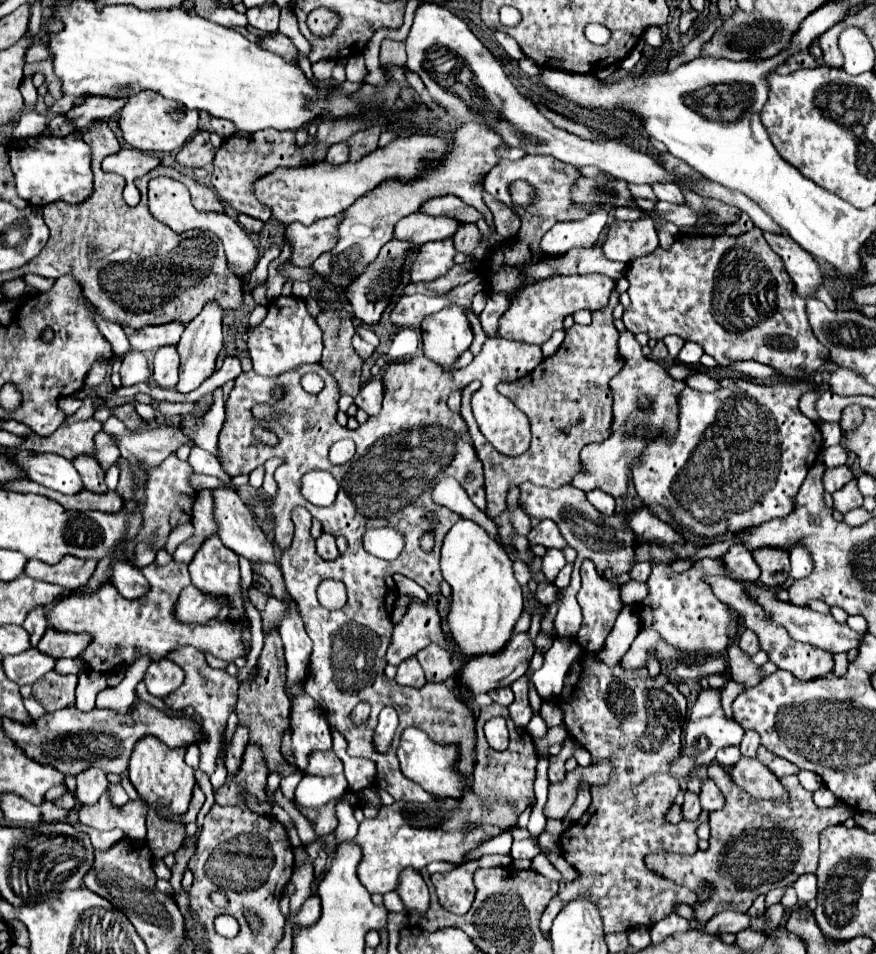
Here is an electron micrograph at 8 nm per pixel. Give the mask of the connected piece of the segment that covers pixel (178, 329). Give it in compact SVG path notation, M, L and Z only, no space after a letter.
M176 322L162 324L162 326L144 326L138 330L124 326L124 332L134 350L150 352L150 350L158 350L168 344L178 344L178 340L184 332L184 326L176 324Z

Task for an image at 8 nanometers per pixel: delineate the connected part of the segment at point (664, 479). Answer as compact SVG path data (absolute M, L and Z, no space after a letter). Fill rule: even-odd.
M722 378L716 392L698 392L684 388L678 396L678 434L666 438L660 430L646 430L646 446L640 454L640 464L632 468L632 480L644 504L666 506L678 524L702 536L724 532L740 532L750 526L784 518L794 510L796 494L808 474L808 468L820 458L824 446L818 424L808 420L798 410L798 400L804 392L816 390L812 378L800 382L780 380L776 384L758 384L748 378Z

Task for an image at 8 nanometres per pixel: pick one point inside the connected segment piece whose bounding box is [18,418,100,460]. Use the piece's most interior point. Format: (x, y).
(73, 440)

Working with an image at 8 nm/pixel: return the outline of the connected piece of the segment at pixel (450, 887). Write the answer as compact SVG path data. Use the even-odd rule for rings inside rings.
M482 856L476 862L466 862L462 866L458 866L452 872L446 874L434 874L432 876L432 884L436 888L436 896L438 902L454 914L466 914L474 902L474 894L476 894L476 886L474 886L474 872L476 868L482 866L496 866L496 864L504 864L510 866L512 860L508 860L508 856Z

